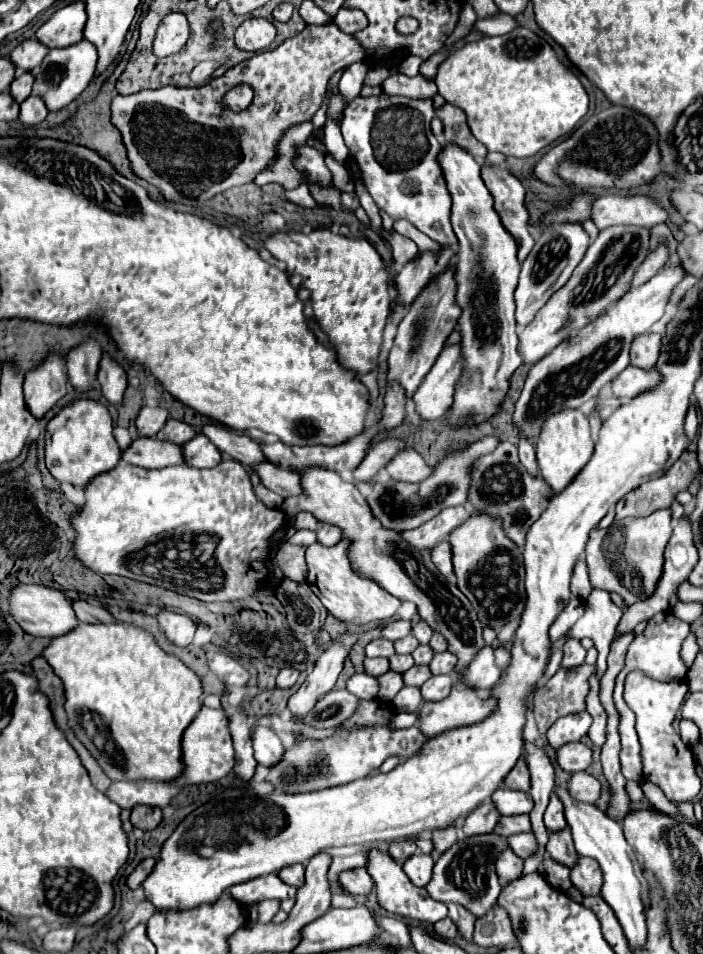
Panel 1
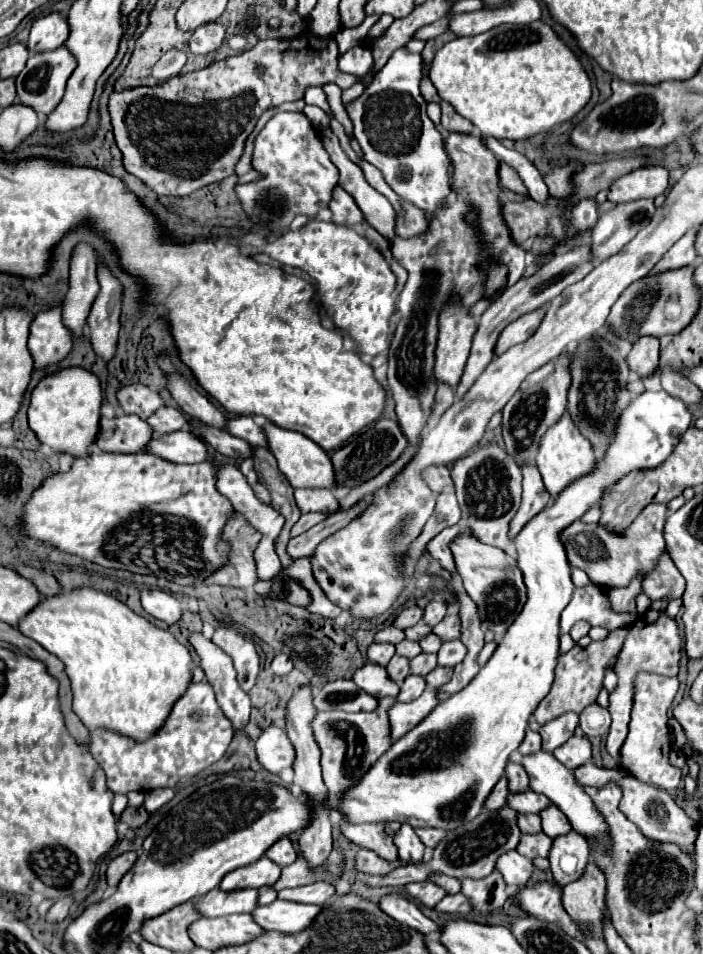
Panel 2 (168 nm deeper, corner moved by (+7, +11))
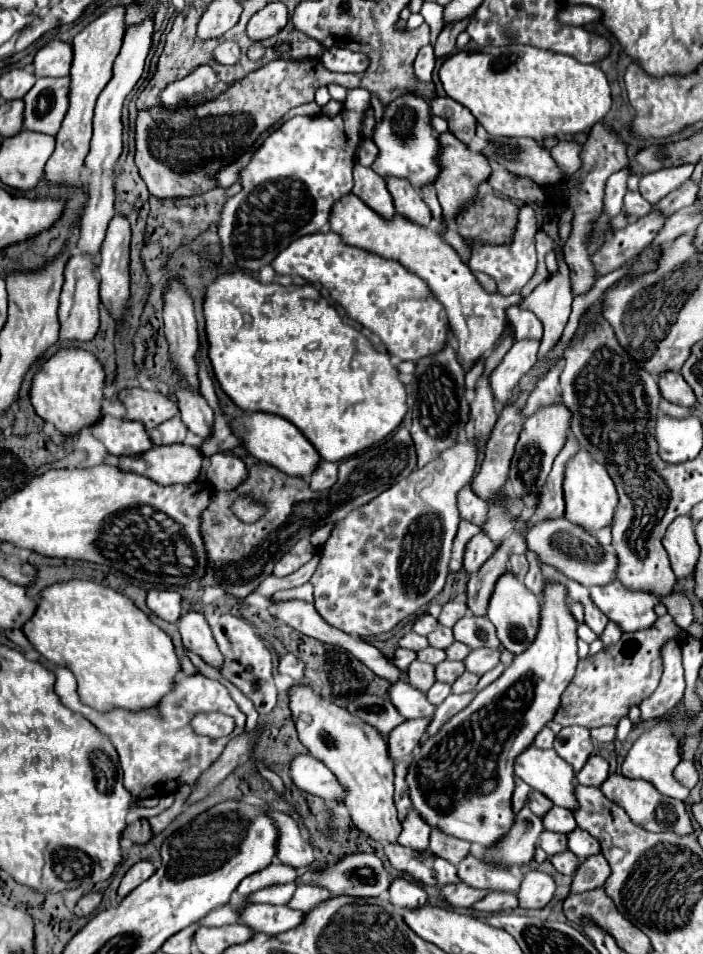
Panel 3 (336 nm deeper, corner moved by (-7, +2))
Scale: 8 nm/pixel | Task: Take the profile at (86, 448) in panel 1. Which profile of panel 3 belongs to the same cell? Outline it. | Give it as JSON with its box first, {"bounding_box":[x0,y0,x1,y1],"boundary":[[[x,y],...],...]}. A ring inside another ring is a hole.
{"bounding_box":[30,350,106,436],"boundary":[[[60,350],[34,376],[30,398],[36,414],[50,422],[60,434],[74,436],[86,426],[94,426],[102,416],[106,374],[94,354],[84,350]]]}

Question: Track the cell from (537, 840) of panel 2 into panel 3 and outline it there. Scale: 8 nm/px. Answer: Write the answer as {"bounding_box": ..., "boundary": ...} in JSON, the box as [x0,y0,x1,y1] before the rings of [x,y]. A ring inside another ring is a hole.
{"bounding_box":[550,850,580,874],"boundary":[[[566,850],[566,852],[562,852],[562,854],[556,854],[556,856],[550,856],[550,862],[552,862],[552,866],[560,872],[560,874],[574,874],[574,870],[578,868],[578,864],[580,864],[580,860],[570,852],[570,850]]]}

